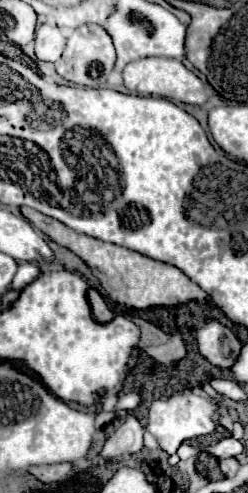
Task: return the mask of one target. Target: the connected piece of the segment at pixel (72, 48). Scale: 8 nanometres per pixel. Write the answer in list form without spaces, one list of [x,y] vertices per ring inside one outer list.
[[[89,24],[77,28],[73,36],[67,40],[61,62],[57,64],[57,72],[61,78],[65,78],[71,84],[79,84],[87,88],[103,88],[107,76],[113,70],[113,64],[115,64],[115,46],[111,36],[99,24]]]

